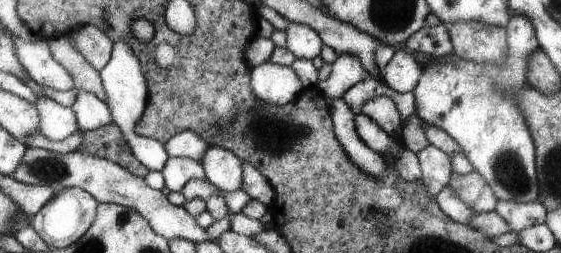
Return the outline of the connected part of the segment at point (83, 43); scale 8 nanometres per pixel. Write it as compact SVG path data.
M82 26L70 36L76 40L78 51L95 70L102 69L106 65L111 54L112 42L104 32L98 28Z

